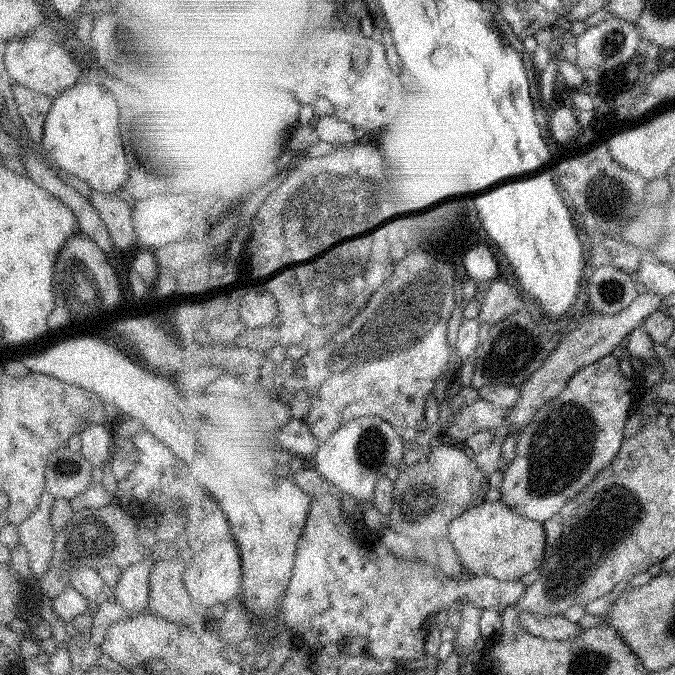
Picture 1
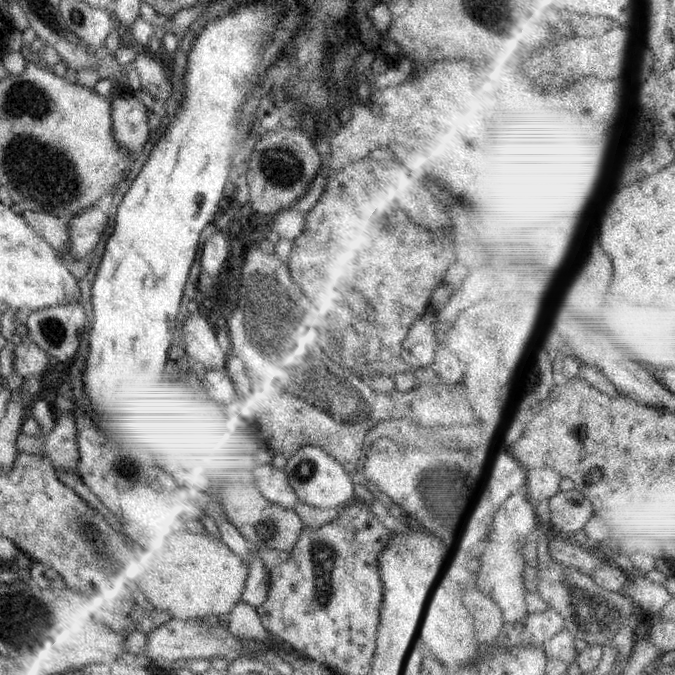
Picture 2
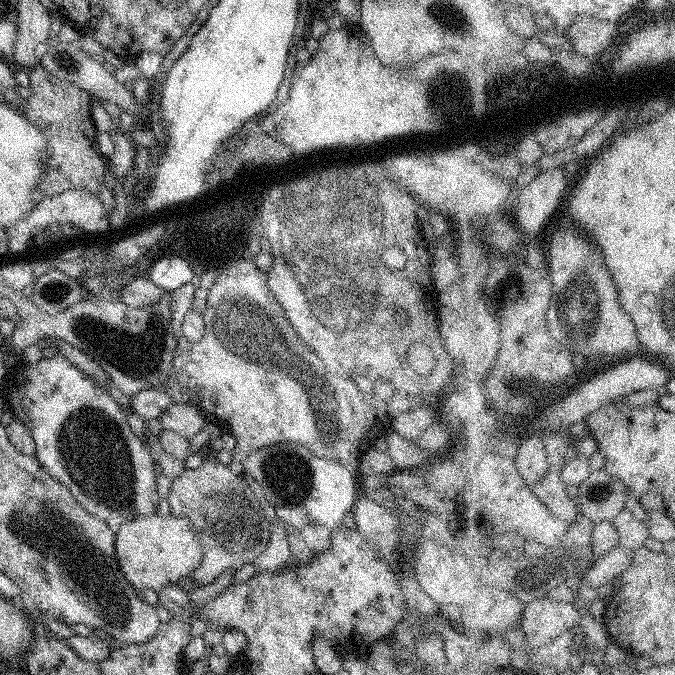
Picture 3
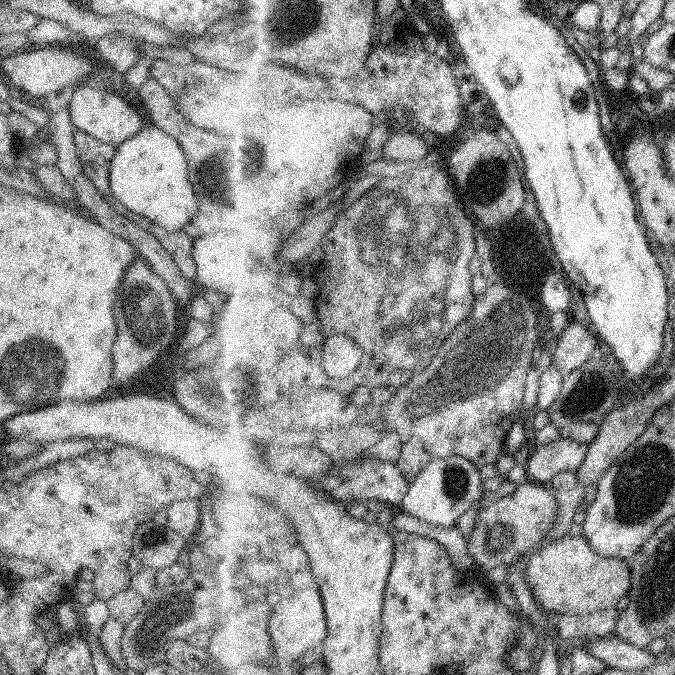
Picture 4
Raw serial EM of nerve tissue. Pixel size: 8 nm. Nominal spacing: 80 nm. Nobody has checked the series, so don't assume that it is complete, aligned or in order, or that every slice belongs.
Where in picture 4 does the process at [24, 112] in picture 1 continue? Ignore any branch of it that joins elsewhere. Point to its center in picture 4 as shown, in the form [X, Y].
[94, 155]

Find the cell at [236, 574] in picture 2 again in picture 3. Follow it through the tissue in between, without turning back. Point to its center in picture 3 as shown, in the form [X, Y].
[151, 552]

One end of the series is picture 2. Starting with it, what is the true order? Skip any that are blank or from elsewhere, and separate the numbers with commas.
2, 4, 1, 3

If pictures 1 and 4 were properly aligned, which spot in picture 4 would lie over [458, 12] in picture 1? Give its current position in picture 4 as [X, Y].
[522, 26]

